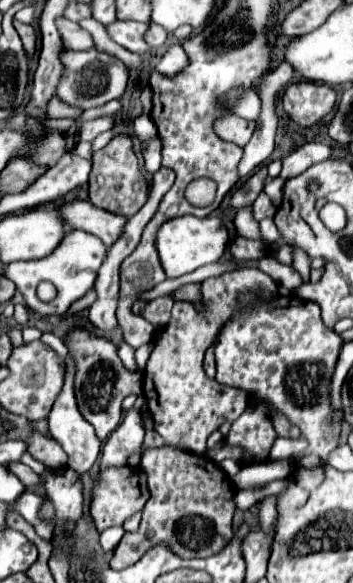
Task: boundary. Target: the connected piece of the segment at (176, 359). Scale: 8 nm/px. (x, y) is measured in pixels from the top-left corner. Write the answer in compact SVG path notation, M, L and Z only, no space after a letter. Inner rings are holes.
M242 268L208 278L200 286L202 308L198 310L194 302L174 302L170 322L164 326L164 332L154 338L154 350L144 370L142 388L148 412L156 424L154 430L170 448L206 454L206 438L218 430L224 420L234 422L248 404L246 390L222 386L214 378L208 378L202 368L204 350L218 338L218 330L236 310L236 294L240 292L270 298L276 294L276 284L258 268Z

